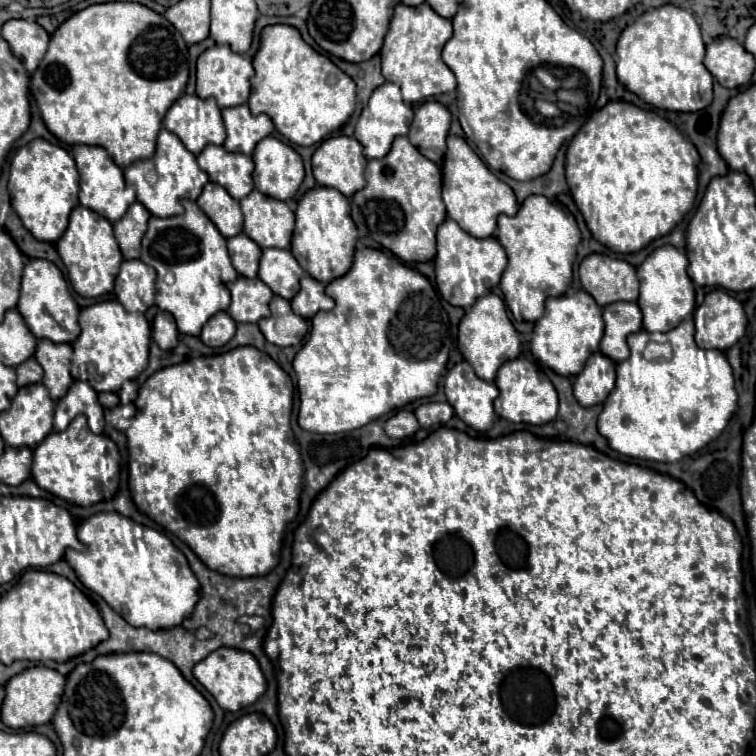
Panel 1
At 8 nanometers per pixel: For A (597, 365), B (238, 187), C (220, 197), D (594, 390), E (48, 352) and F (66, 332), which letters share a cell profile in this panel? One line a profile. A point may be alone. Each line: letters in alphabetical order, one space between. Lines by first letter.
A D
B
C
E
F

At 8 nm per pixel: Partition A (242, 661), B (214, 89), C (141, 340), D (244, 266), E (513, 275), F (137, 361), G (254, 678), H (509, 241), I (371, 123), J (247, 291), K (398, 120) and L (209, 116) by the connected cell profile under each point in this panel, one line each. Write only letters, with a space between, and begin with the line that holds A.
A G
B
C F
D
E H
I K
J
L

